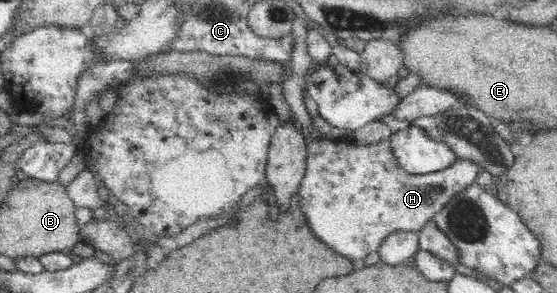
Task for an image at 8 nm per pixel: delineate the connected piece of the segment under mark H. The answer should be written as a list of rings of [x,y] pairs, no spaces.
[[[304,131],[308,155],[306,171],[298,188],[300,195],[299,209],[306,215],[314,235],[322,239],[330,249],[346,255],[351,260],[362,259],[378,251],[381,242],[394,231],[420,231],[420,228],[444,209],[452,196],[466,189],[475,182],[476,175],[483,171],[477,163],[457,159],[450,167],[434,173],[412,175],[399,164],[391,150],[389,140],[370,145],[354,145],[350,137],[343,139],[321,140],[312,138]]]

